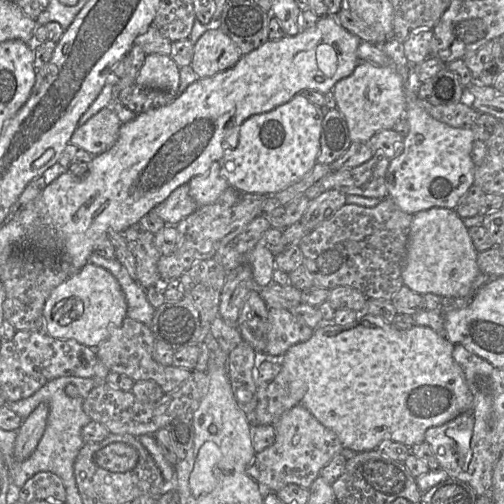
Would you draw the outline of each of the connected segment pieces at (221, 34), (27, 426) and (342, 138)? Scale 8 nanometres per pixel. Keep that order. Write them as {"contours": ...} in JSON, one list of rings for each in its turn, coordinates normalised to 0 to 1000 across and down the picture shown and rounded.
{"contours":[[[[437,40],[431,48],[413,50],[409,63],[385,87],[385,109],[379,131],[395,155],[417,153],[438,141],[462,133],[478,115],[480,105],[474,93],[437,54]]],[[[81,800],[46,833],[44,843],[34,853],[28,881],[28,909],[34,915],[52,913],[71,891],[89,855],[95,821],[95,802]]],[[[671,214],[647,218],[639,240],[635,304],[629,321],[655,327],[675,313],[696,286],[698,280],[683,228]]]]}

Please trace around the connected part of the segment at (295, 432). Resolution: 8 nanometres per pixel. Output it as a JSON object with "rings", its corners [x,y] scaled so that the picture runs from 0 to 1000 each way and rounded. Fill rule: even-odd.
{"rings":[[[591,802],[567,815],[544,841],[548,869],[542,883],[506,899],[490,931],[524,974],[550,976],[571,960],[613,970],[637,931],[681,885],[669,863],[641,845],[605,808]]]}

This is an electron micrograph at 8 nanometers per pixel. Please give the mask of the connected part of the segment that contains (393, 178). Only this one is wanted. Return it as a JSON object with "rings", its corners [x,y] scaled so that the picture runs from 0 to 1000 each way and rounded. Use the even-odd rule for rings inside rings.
{"rings":[[[806,183],[806,224],[812,262],[802,272],[802,298],[796,308],[776,315],[766,343],[770,391],[802,421],[821,427],[859,411],[903,415],[913,395],[940,365],[944,329],[935,312],[942,278],[935,254],[905,254],[859,234],[829,204],[827,183]]]}

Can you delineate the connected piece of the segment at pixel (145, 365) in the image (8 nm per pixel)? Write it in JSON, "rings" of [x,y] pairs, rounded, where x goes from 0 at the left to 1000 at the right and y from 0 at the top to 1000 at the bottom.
{"rings":[[[248,629],[238,647],[226,651],[216,667],[190,690],[194,716],[200,716],[218,736],[246,742],[266,756],[304,754],[325,780],[341,778],[369,756],[379,736],[347,726],[323,726],[304,710],[304,688],[310,673],[294,645]]]}

